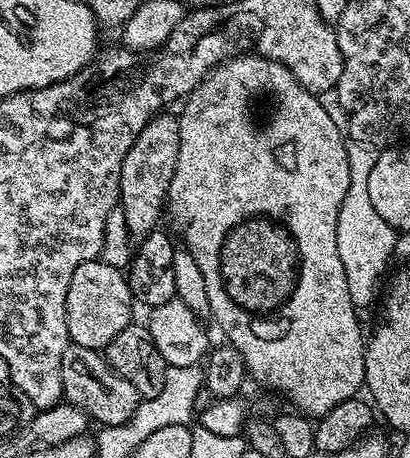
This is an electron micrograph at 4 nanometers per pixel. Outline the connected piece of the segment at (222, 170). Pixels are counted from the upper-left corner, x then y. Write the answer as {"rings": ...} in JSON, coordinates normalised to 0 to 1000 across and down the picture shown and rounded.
{"rings":[[[605,114],[605,116],[607,116],[607,118],[598,118],[598,120],[593,120],[593,122],[590,122],[590,127],[578,127],[578,124],[580,124],[580,122],[568,122],[568,124],[561,124],[561,127],[559,127],[559,129],[556,129],[556,131],[551,131],[551,133],[546,133],[546,135],[541,135],[541,138],[537,138],[537,140],[532,140],[532,142],[527,142],[527,144],[522,144],[522,146],[520,146],[520,151],[517,151],[517,153],[512,153],[512,157],[510,157],[510,162],[507,162],[507,166],[502,166],[502,170],[498,170],[498,172],[495,172],[495,177],[490,177],[490,181],[485,181],[485,186],[480,186],[480,188],[478,188],[478,192],[476,192],[476,194],[473,194],[473,197],[468,197],[468,199],[466,199],[466,201],[463,201],[463,203],[461,203],[461,212],[459,212],[459,214],[454,214],[454,216],[449,216],[449,223],[446,223],[446,229],[444,229],[444,231],[451,231],[451,234],[446,234],[446,236],[444,236],[444,240],[437,240],[437,255],[434,255],[434,260],[432,260],[432,269],[434,269],[434,271],[437,271],[437,297],[439,297],[439,299],[441,299],[441,303],[439,303],[439,306],[437,306],[437,349],[434,349],[434,352],[432,352],[432,356],[429,356],[429,358],[427,358],[427,384],[424,384],[424,386],[422,386],[422,391],[420,391],[420,393],[417,393],[417,410],[415,410],[415,413],[412,413],[412,428],[410,428],[410,434],[407,434],[407,476],[415,476],[415,480],[417,480],[417,483],[422,483],[422,493],[424,493],[424,498],[427,498],[427,500],[432,500],[432,502],[441,502],[441,520],[444,520],[444,524],[446,524],[446,526],[451,526],[451,528],[444,528],[444,531],[446,531],[446,537],[449,537],[449,544],[454,544],[454,546],[461,546],[461,548],[463,548],[463,550],[466,550],[466,559],[476,559],[476,576],[485,576],[485,594],[495,594],[495,611],[498,611],[498,616],[500,616],[500,618],[505,618],[505,655],[507,655],[507,657],[510,657],[510,681],[512,681],[512,688],[515,688],[515,694],[517,694],[517,701],[522,701],[522,699],[524,699],[524,701],[529,701],[529,703],[532,703],[532,707],[534,707],[534,710],[539,710],[539,721],[541,721],[541,725],[544,725],[544,727],[549,727],[549,729],[551,729],[551,734],[554,734],[554,736],[559,736],[559,738],[551,738],[551,740],[554,740],[554,747],[556,747],[556,753],[563,753],[563,755],[568,755],[568,758],[571,758],[571,760],[573,760],[573,762],[578,762],[578,764],[580,764],[580,769],[583,769],[583,773],[585,773],[585,777],[590,777],[590,782],[593,782],[593,786],[595,786],[595,788],[598,788],[598,806],[600,806],[600,810],[602,810],[602,817],[605,817],[605,823],[607,823],[607,825],[610,825],[610,828],[615,828],[615,825],[620,825],[620,830],[622,830],[622,832],[627,832],[627,834],[629,834],[629,838],[632,838],[632,841],[637,841],[637,843],[649,843],[649,847],[651,847],[651,849],[656,849],[656,852],[668,852],[668,856],[671,856],[671,858],[676,858],[676,860],[688,860],[688,865],[690,865],[690,867],[695,867],[695,869],[698,869],[698,873],[700,873],[700,876],[705,876],[705,878],[707,878],[707,882],[710,882],[710,884],[715,884],[715,886],[707,886],[707,889],[715,889],[715,891],[722,891],[722,893],[724,893],[724,895],[727,895],[727,897],[732,897],[732,902],[737,902],[737,904],[741,904],[741,906],[746,906],[746,908],[751,908],[751,910],[754,910],[754,913],[756,913],[756,915],[763,915],[763,917],[771,917],[771,915],[776,915],[776,913],[783,913],[783,910],[788,910],[788,908],[790,908],[790,906],[793,906],[793,904],[795,904],[795,902],[798,902],[798,900],[807,900],[807,891],[817,891],[817,882],[837,882],[837,873],[846,873],[846,871],[849,871],[849,869],[868,869],[868,867],[873,867],[873,860],[876,860],[876,854],[878,854],[878,852],[880,852],[880,849],[883,849],[883,845],[888,845],[888,838],[890,838],[890,760],[893,760],[893,753],[895,753],[895,747],[893,747],[893,740],[890,740],[890,738],[888,738],[888,736],[885,736],[885,738],[883,738],[883,740],[880,740],[880,703],[878,703],[878,699],[876,699],[876,697],[871,697],[871,686],[876,686],[876,677],[873,677],[873,670],[868,670],[868,668],[861,668],[861,666],[859,666],[859,664],[856,664],[856,638],[846,638],[846,603],[844,603],[844,600],[841,600],[841,596],[837,596],[837,568],[827,568],[827,533],[824,533],[824,531],[822,531],[822,483],[824,483],[824,480],[827,480],[827,454],[829,454],[829,452],[832,452],[832,448],[834,448],[834,445],[837,445],[837,428],[846,428],[846,402],[849,402],[849,400],[851,400],[851,395],[854,395],[854,393],[856,393],[856,367],[854,367],[854,365],[851,365],[851,343],[849,343],[849,341],[846,341],[846,323],[844,323],[844,321],[841,321],[841,314],[844,314],[844,308],[846,308],[846,301],[844,301],[844,295],[841,295],[841,293],[839,293],[839,290],[837,290],[837,284],[834,284],[834,277],[827,277],[827,275],[822,275],[822,273],[820,273],[820,271],[817,271],[817,262],[807,262],[807,253],[798,253],[798,236],[788,236],[788,227],[785,227],[785,225],[783,225],[783,216],[780,216],[780,212],[776,212],[776,207],[771,207],[771,205],[761,205],[761,203],[759,203],[759,201],[749,201],[749,199],[746,199],[746,197],[744,197],[744,194],[741,194],[741,192],[739,192],[739,183],[729,183],[729,175],[720,175],[720,166],[717,166],[717,164],[715,164],[715,162],[712,162],[712,159],[710,159],[710,157],[707,157],[707,153],[705,153],[705,151],[700,151],[700,148],[698,148],[698,144],[693,144],[693,142],[690,142],[690,140],[680,140],[680,138],[678,138],[678,135],[673,135],[673,133],[671,133],[671,131],[661,131],[661,129],[659,129],[659,127],[639,127],[639,124],[637,124],[637,120],[634,120],[634,118],[629,118],[629,116],[624,116],[624,114]]]}

